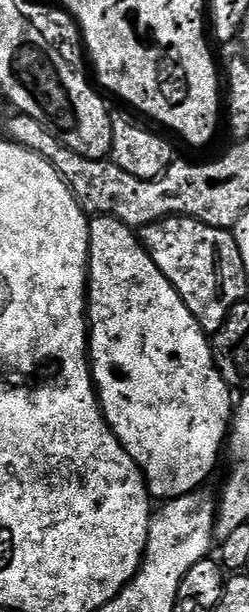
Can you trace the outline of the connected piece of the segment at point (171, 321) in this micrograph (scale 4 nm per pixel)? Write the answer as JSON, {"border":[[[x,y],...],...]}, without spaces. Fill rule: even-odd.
{"border":[[[99,215],[90,219],[90,274],[88,276],[88,334],[90,337],[90,373],[94,377],[94,385],[99,403],[102,404],[102,416],[106,424],[114,430],[114,435],[124,445],[126,452],[136,461],[146,478],[146,487],[155,500],[165,501],[184,497],[188,493],[199,490],[202,482],[214,471],[218,463],[218,454],[223,454],[224,444],[228,439],[228,432],[232,427],[232,388],[222,380],[222,375],[214,363],[214,348],[207,332],[192,317],[188,305],[172,289],[168,277],[156,269],[152,257],[143,249],[139,236],[126,224],[111,215]]]}

